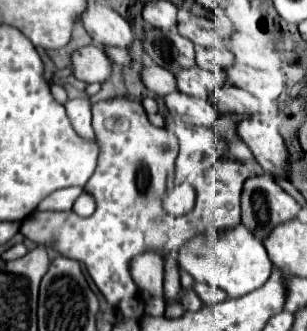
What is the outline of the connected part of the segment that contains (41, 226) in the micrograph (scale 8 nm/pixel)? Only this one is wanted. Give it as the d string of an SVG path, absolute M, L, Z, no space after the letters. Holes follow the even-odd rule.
M125 96L99 100L91 106L91 112L93 112L93 130L99 144L99 160L97 160L95 174L87 182L85 190L97 200L95 214L89 218L77 218L71 210L69 212L35 212L27 220L23 220L21 234L25 234L25 238L29 240L35 240L35 244L39 246L47 246L47 230L51 230L51 240L49 240L51 248L63 256L83 262L89 276L93 278L97 288L103 292L105 300L111 306L117 306L121 300L137 296L137 286L129 274L129 262L133 256L145 250L153 250L165 258L177 252L189 238L197 234L205 234L209 230L221 232L223 228L235 226L241 222L239 198L241 198L243 182L249 178L249 170L243 164L233 162L233 160L215 162L211 159L207 151L215 154L217 140L213 130L203 124L185 122L181 120L177 112L169 113L176 120L167 120L164 128L158 128L147 120L147 114L141 102L129 100ZM211 168L213 168L213 182L209 182L209 188L195 188L195 208L181 218L169 216L161 206L163 194L167 194L172 187L181 186L183 182L191 184L193 188L193 180L199 176L209 176L207 172Z

